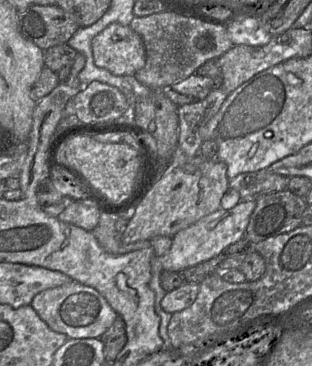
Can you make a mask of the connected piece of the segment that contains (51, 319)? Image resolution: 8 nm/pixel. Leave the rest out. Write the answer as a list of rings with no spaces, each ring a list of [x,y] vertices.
[[[76,281],[38,293],[30,305],[50,329],[70,339],[100,338],[119,317],[99,291]]]

